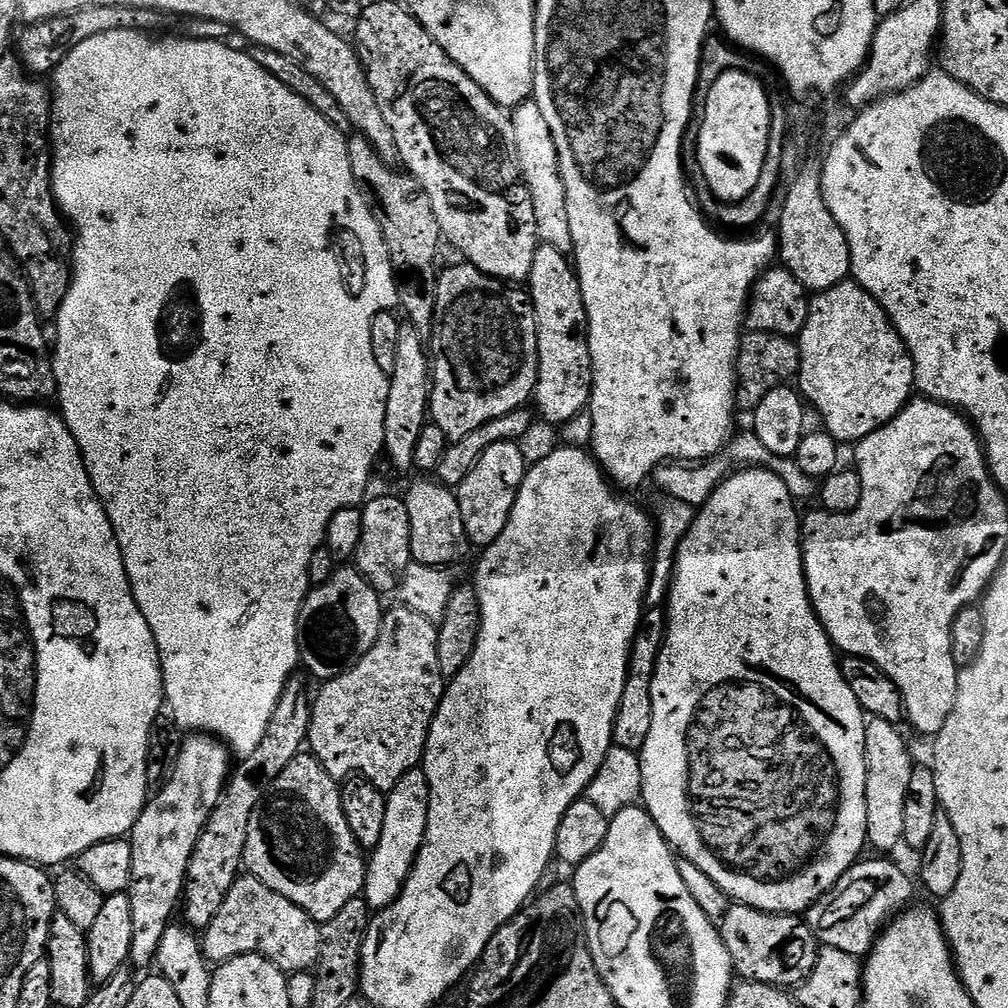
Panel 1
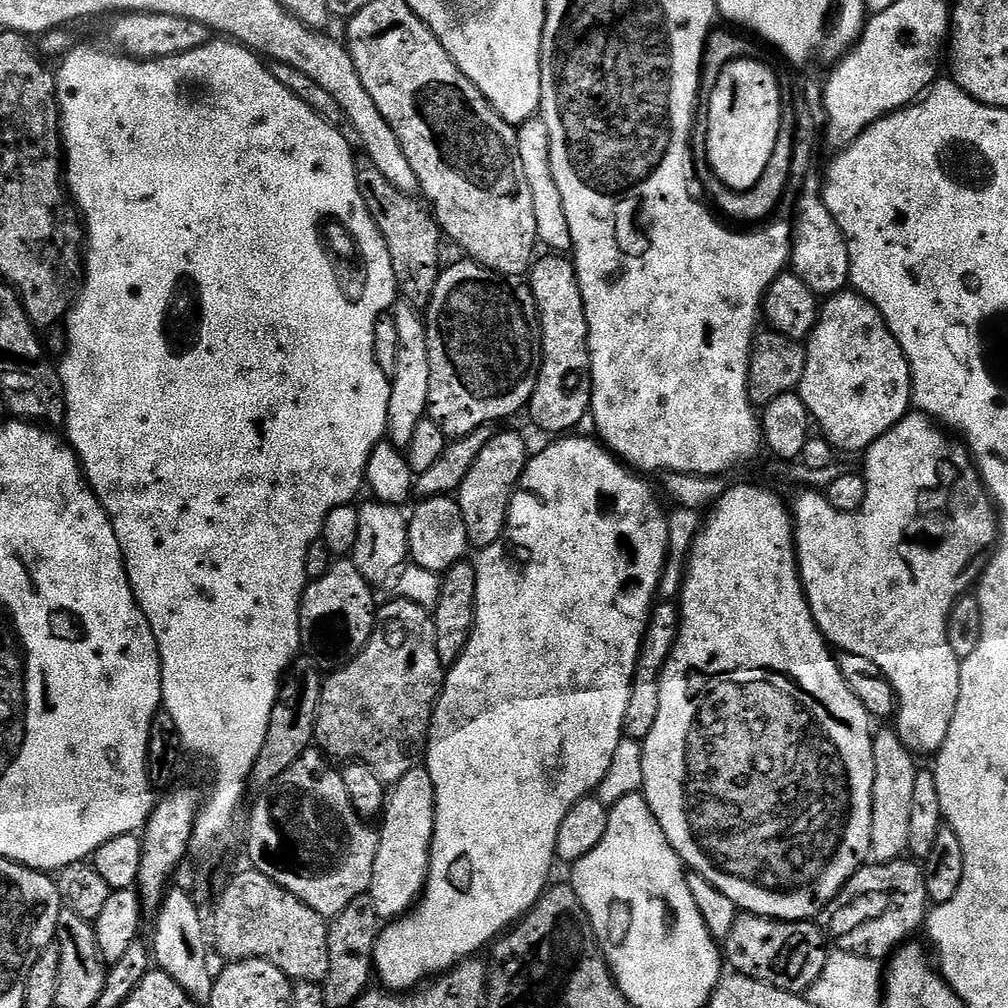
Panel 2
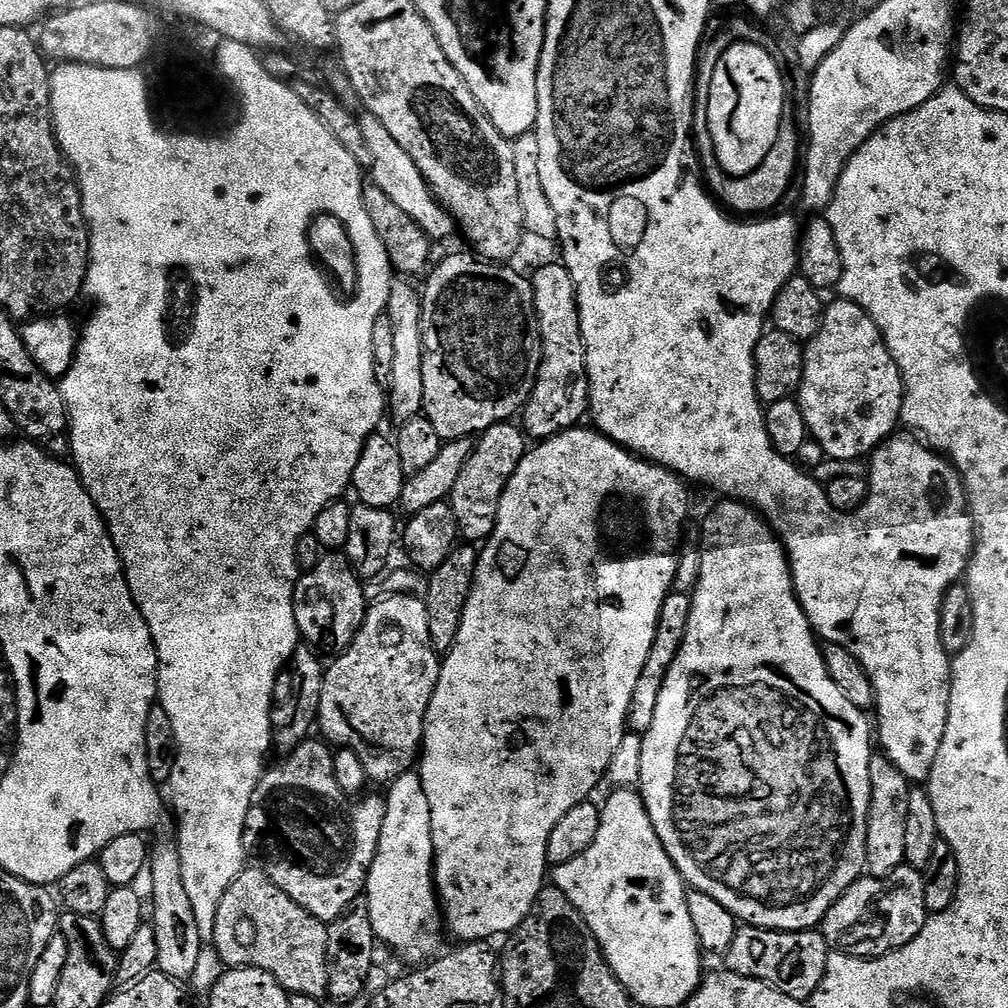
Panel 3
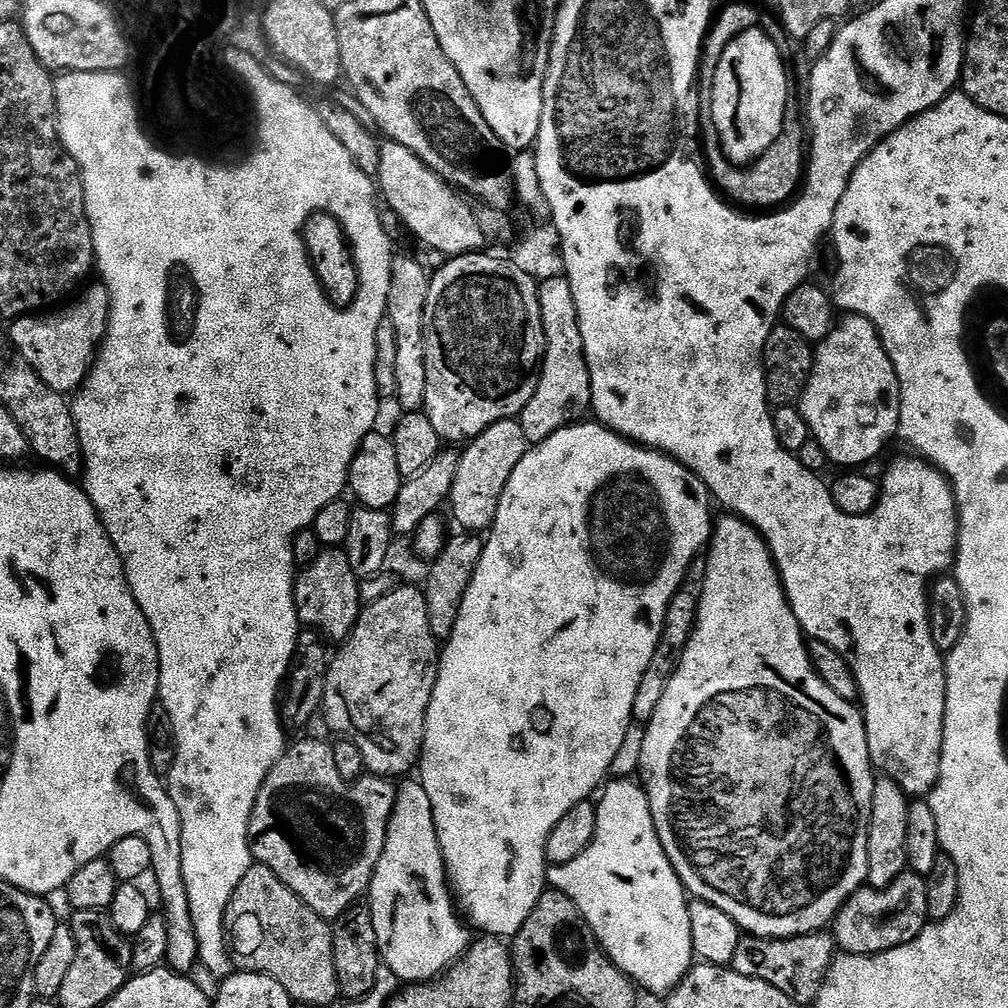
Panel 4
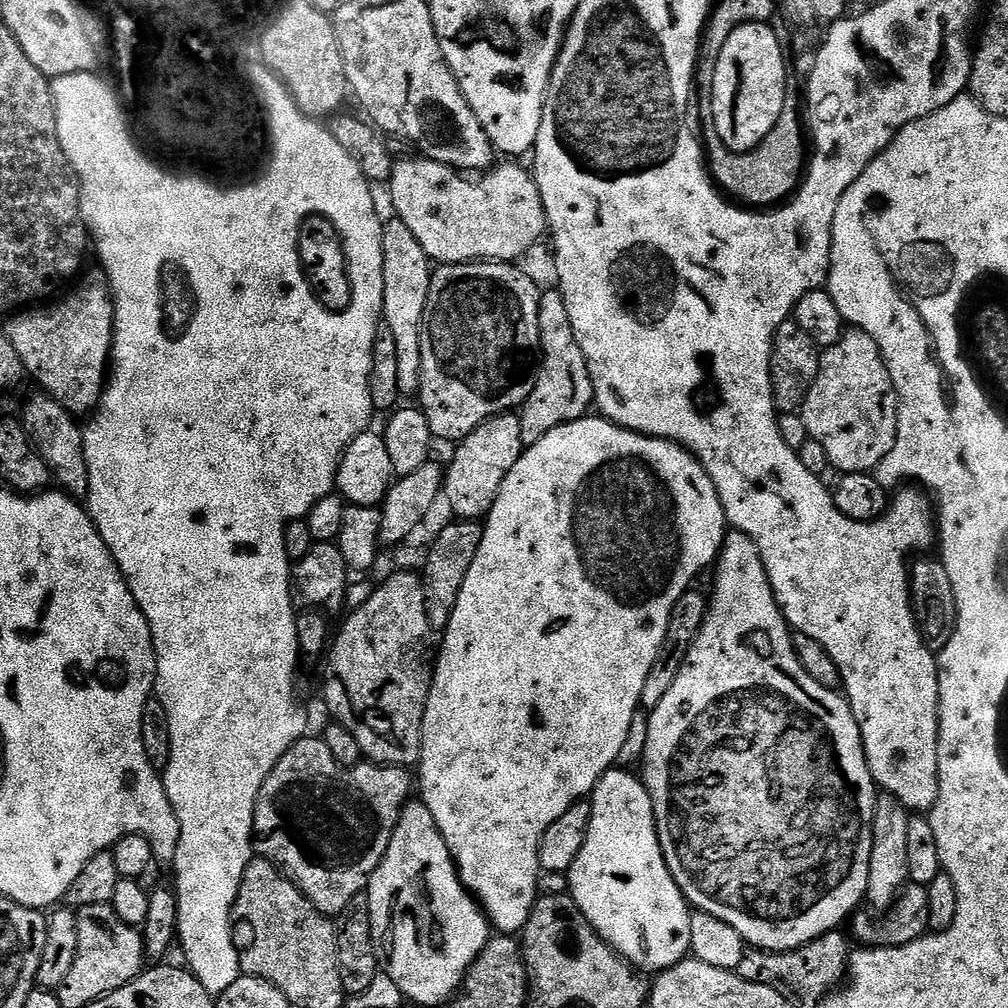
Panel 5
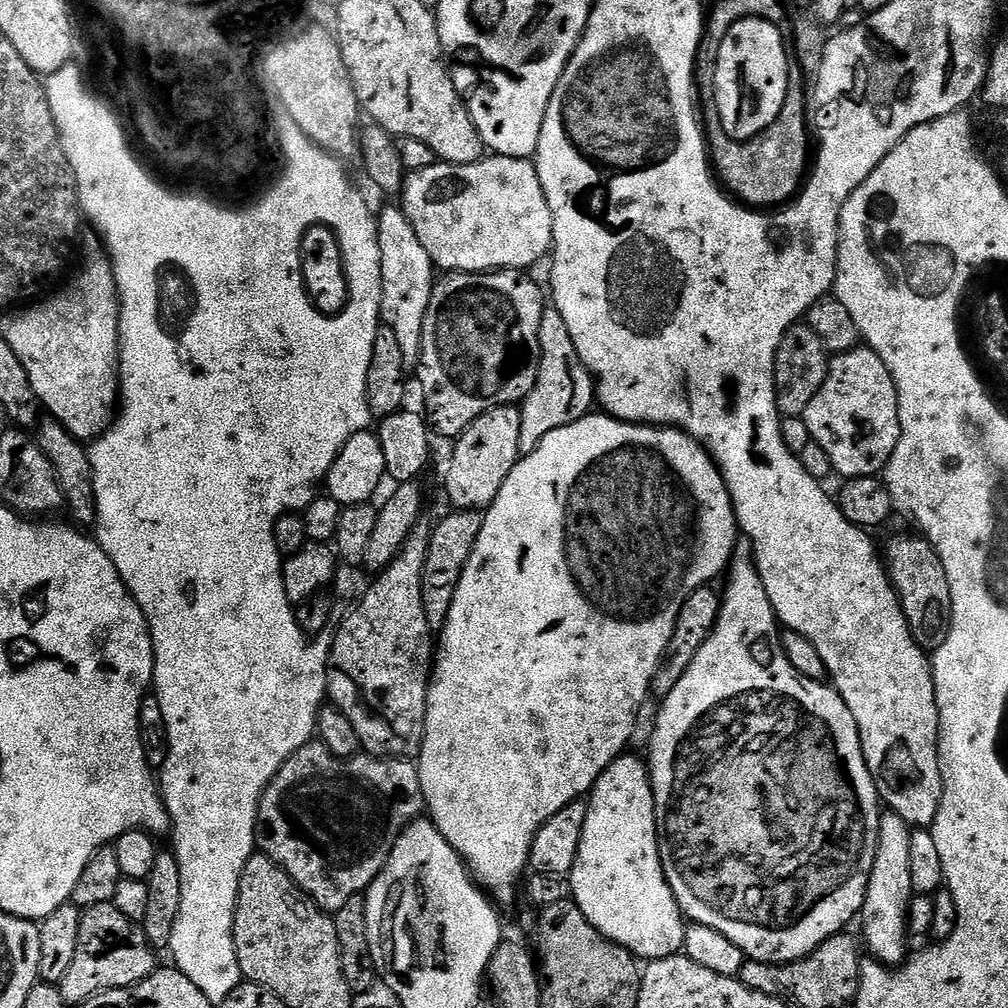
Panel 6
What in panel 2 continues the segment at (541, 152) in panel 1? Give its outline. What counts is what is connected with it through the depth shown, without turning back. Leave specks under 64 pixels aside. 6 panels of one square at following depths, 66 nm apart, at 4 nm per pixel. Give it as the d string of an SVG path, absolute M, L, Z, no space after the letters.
M533 118L519 125L514 141L516 154L520 157L520 165L524 171L524 181L530 186L530 198L534 200L534 222L536 223L536 238L545 249L556 254L568 254L572 251L570 228L566 226L566 212L562 210L562 196L558 194L558 186L554 186L554 174L550 170L550 136L543 119Z

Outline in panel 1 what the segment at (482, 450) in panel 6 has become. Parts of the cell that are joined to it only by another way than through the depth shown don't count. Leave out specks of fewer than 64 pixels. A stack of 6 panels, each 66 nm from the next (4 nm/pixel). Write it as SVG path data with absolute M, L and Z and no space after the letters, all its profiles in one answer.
M515 440L494 442L494 446L490 446L490 450L482 454L482 458L478 458L474 470L470 470L470 474L466 474L466 478L462 478L462 482L454 490L462 512L467 543L472 546L477 544L477 549L490 547L498 534L506 530L506 522L510 522L518 490L530 467L529 461L524 461L524 452L520 447Z

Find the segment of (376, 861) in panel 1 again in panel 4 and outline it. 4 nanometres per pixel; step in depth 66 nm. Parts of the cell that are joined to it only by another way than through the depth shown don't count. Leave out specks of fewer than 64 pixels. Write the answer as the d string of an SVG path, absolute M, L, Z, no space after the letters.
M408 778L401 784L396 788L396 801L389 818L385 849L378 859L376 873L372 876L372 883L366 896L370 901L374 918L374 934L378 934L378 950L383 967L387 971L389 968L398 979L404 980L400 982L427 983L442 976L444 971L456 963L457 958L468 949L470 928L454 903L448 872L444 869L442 850L434 826L430 794L426 794L419 779Z

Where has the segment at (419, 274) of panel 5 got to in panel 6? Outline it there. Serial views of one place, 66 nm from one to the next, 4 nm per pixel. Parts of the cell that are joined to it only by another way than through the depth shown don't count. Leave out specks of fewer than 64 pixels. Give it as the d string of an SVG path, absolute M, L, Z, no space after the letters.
M403 207L384 208L376 216L378 250L380 251L380 318L383 327L394 330L394 339L402 350L405 365L412 366L420 359L422 322L434 283L434 265L426 246L418 242L414 226L406 218Z

